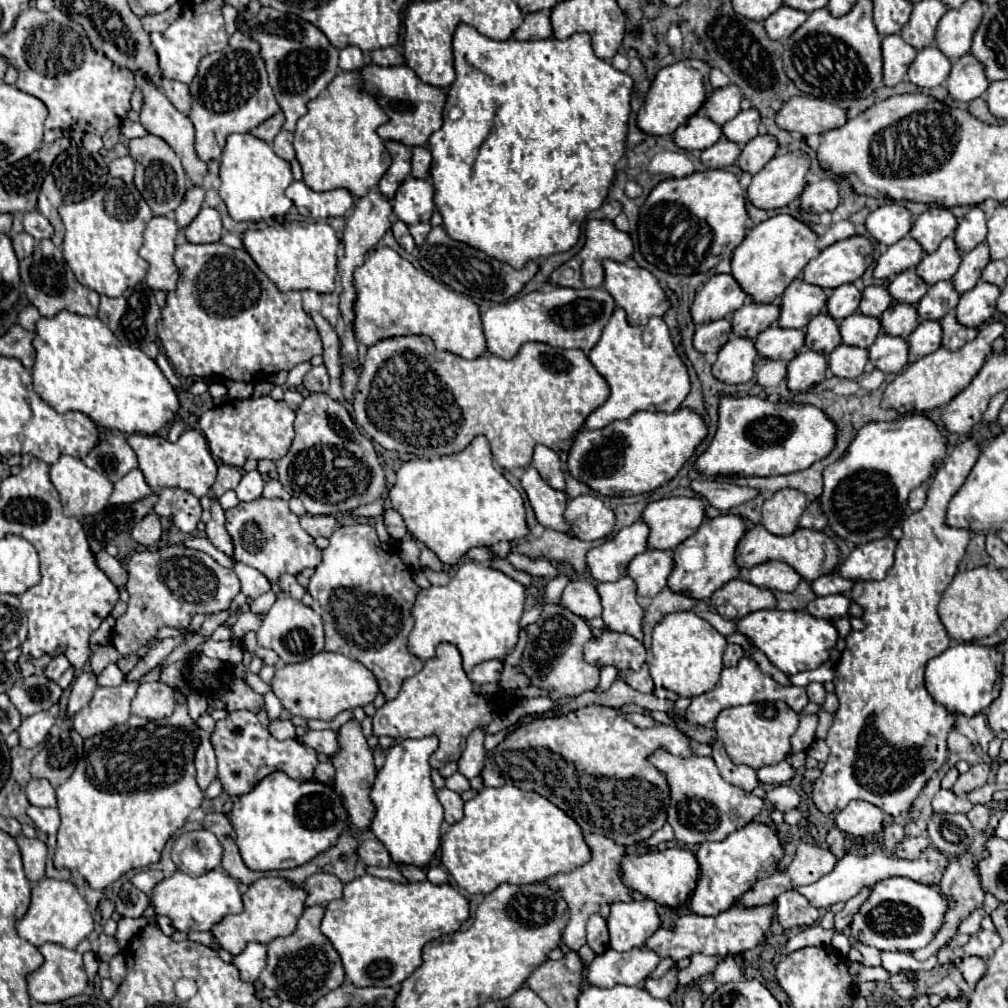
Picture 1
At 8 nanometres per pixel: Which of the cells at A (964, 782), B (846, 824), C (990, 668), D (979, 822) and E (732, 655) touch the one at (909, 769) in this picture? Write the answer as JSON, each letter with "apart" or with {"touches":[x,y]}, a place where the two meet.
{"A":"apart","B":{"touches":[862,800]},"C":{"touches":[925,685]},"D":"apart","E":"apart"}

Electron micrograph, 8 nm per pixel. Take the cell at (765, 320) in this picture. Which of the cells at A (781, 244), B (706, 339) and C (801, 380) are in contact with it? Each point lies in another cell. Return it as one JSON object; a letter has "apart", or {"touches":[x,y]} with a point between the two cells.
{"A":{"touches":[762,302]},"B":{"touches":[731,325]},"C":"apart"}

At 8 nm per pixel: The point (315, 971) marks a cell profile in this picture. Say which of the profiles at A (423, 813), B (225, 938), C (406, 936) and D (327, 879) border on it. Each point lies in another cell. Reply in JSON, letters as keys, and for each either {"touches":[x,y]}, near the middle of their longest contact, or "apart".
{"A":"apart","B":{"touches":[292,932]},"C":{"touches":[332,944]},"D":{"touches":[316,905]}}

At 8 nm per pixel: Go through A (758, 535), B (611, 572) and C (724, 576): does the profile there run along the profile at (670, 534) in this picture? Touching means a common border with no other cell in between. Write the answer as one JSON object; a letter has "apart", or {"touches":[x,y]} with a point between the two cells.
{"A":"apart","B":{"touches":[649,532]},"C":{"touches":[689,536]}}

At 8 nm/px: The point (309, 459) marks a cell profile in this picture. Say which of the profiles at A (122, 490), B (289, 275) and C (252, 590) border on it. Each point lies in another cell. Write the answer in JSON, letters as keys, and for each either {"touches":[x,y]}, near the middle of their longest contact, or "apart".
{"A":"apart","B":"apart","C":"apart"}

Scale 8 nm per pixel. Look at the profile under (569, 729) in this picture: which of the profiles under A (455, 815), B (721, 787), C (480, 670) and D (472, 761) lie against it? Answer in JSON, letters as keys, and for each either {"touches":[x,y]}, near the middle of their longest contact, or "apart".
{"A":"apart","B":{"touches":[662,774]},"C":"apart","D":{"touches":[483,763]}}

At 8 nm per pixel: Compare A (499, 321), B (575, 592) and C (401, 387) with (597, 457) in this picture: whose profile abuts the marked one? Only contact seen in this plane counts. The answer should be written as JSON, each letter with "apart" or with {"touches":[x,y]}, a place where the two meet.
{"A":"apart","B":"apart","C":{"touches":[574,439]}}

